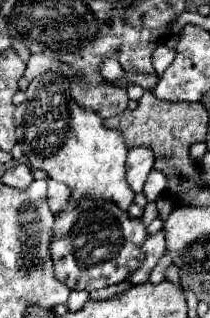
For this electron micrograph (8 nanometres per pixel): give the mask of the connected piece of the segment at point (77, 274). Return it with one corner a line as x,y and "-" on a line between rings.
81,201
79,205
67,205
67,211
55,217
55,235
51,241
51,257
55,263
55,277
73,291
95,291
125,281
141,263
141,245
147,239
147,229
141,219
131,219
115,203
109,201

